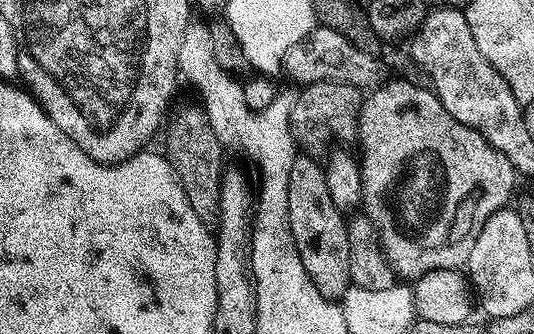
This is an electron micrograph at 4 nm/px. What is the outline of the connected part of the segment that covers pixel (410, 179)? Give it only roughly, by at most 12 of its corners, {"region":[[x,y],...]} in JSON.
{"region":[[430,88],[359,109],[362,212],[400,278],[466,266],[515,168]]}

